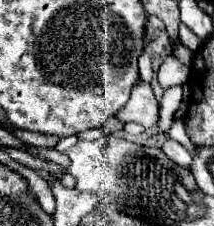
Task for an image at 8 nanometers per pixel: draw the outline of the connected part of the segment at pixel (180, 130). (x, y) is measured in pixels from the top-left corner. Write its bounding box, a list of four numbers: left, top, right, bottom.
[168,119,196,156]

